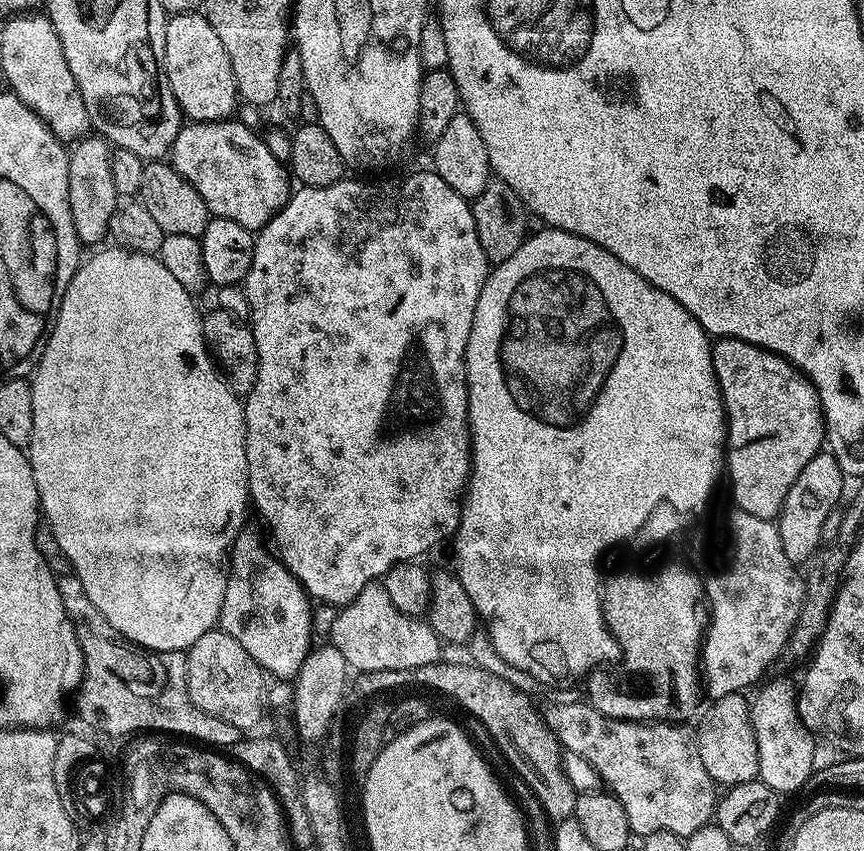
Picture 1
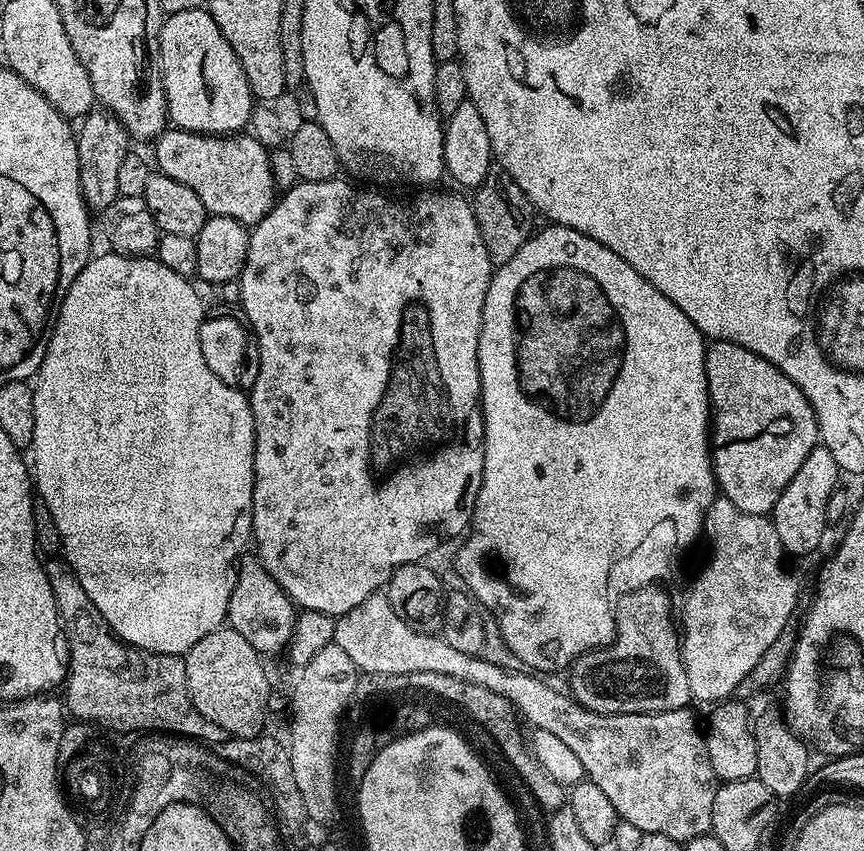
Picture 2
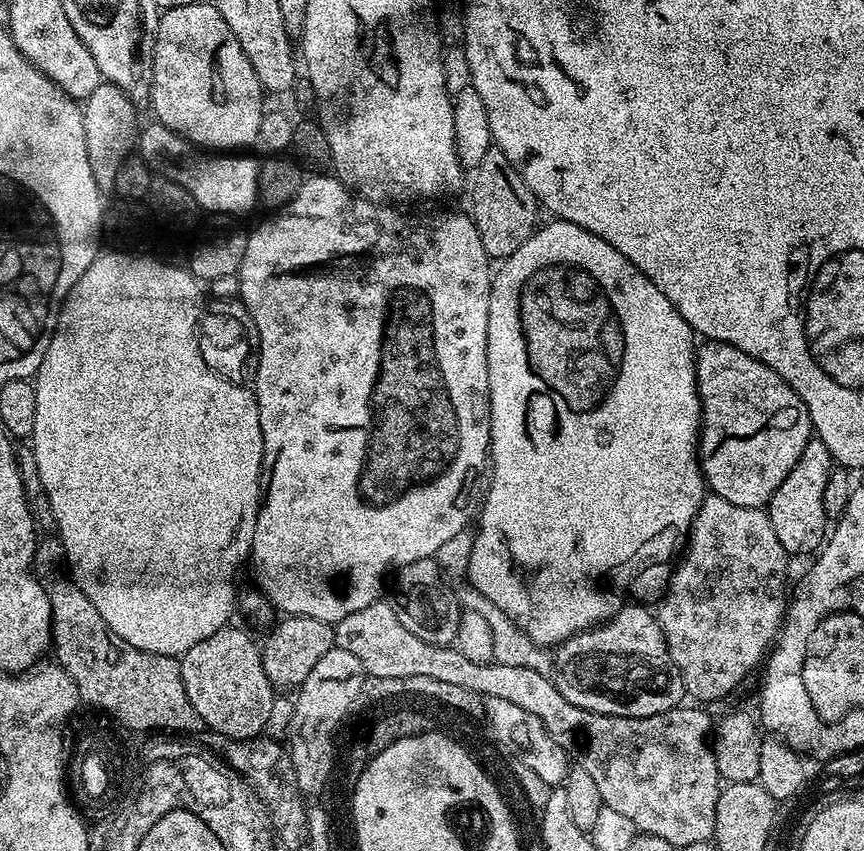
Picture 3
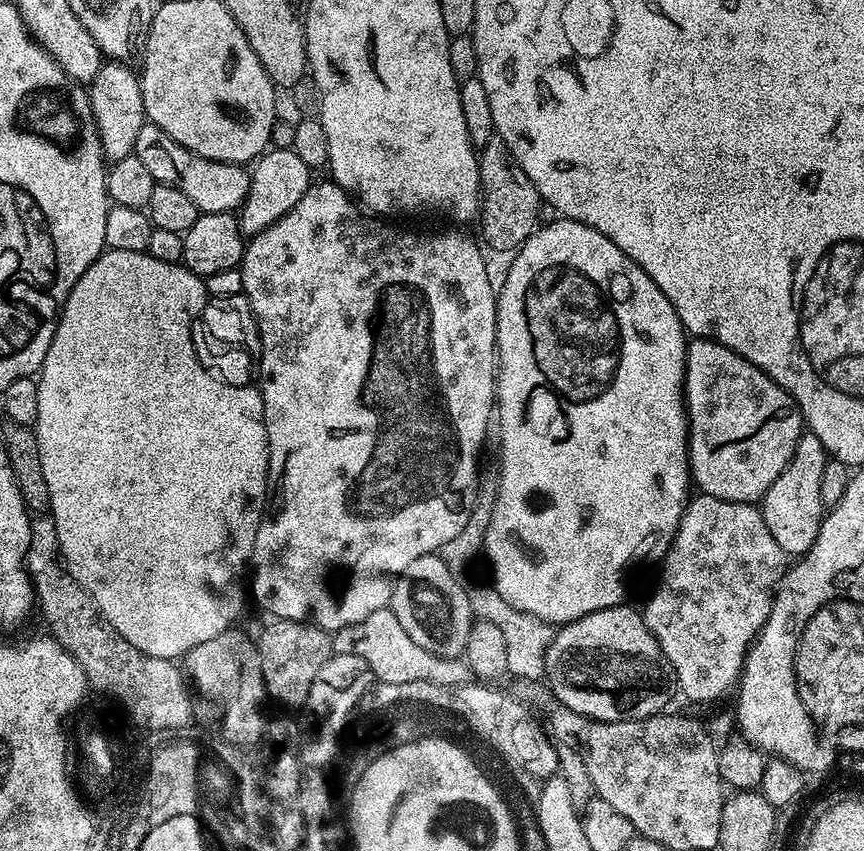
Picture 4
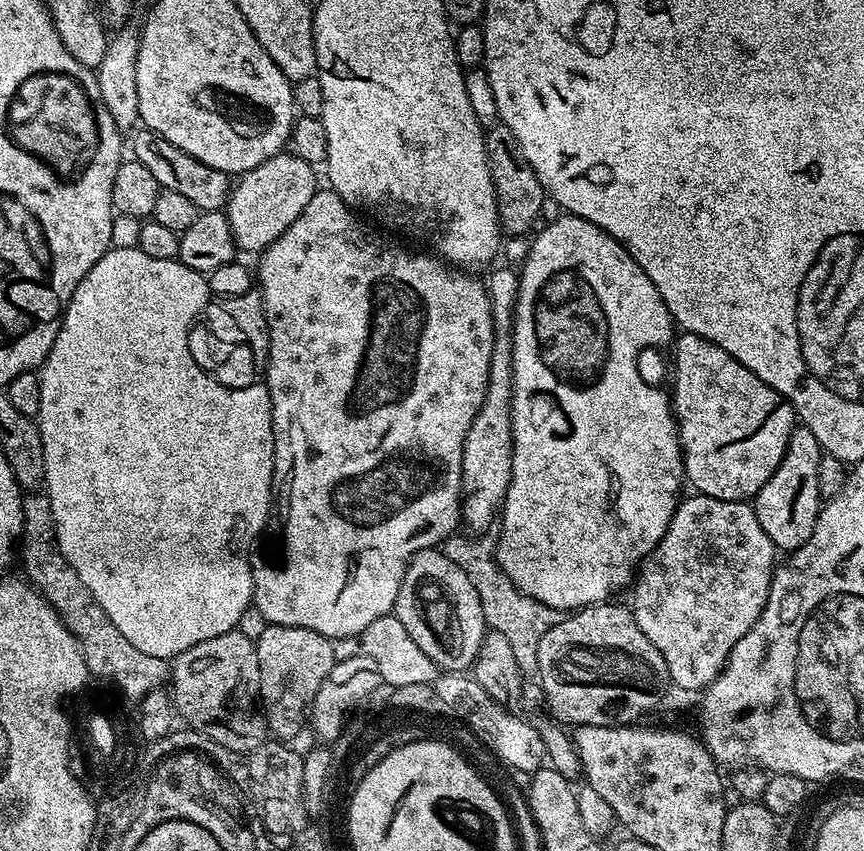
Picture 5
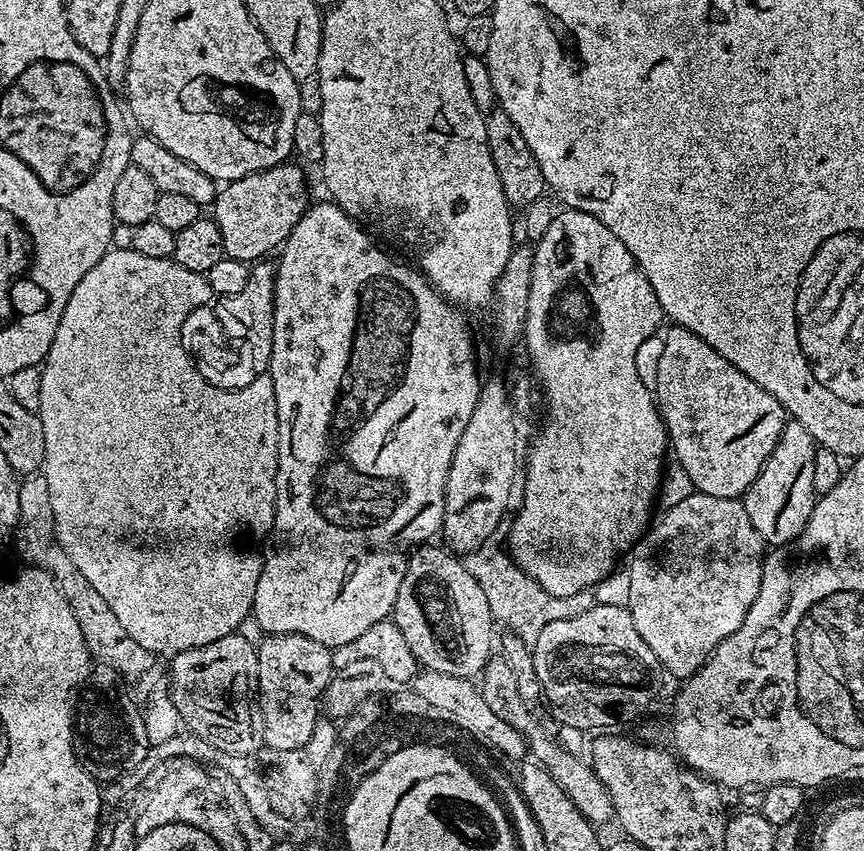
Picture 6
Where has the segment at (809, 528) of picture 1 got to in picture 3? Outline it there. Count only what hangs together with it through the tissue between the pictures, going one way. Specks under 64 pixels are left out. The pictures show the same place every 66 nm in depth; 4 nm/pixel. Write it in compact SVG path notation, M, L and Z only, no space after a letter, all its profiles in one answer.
M815 438L808 440L806 450L802 450L802 458L798 458L794 470L786 474L786 482L778 486L778 490L766 505L770 526L774 526L774 534L778 534L778 542L782 542L789 557L804 556L807 552L819 553L826 539L822 493L826 491L826 478L833 467L834 461L830 450L826 450L826 442Z

